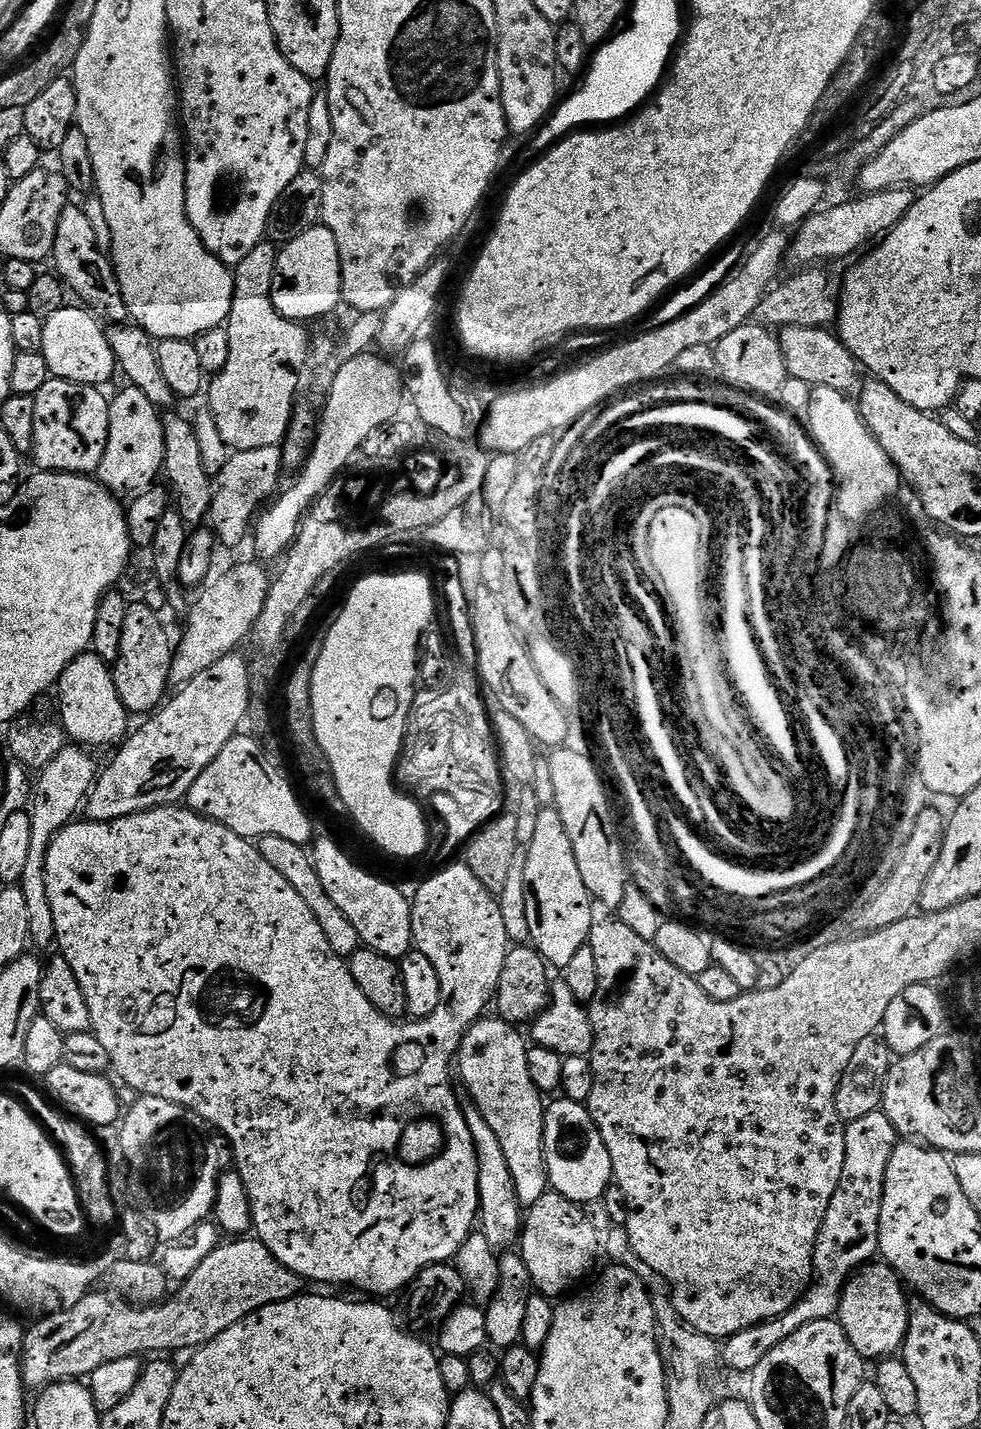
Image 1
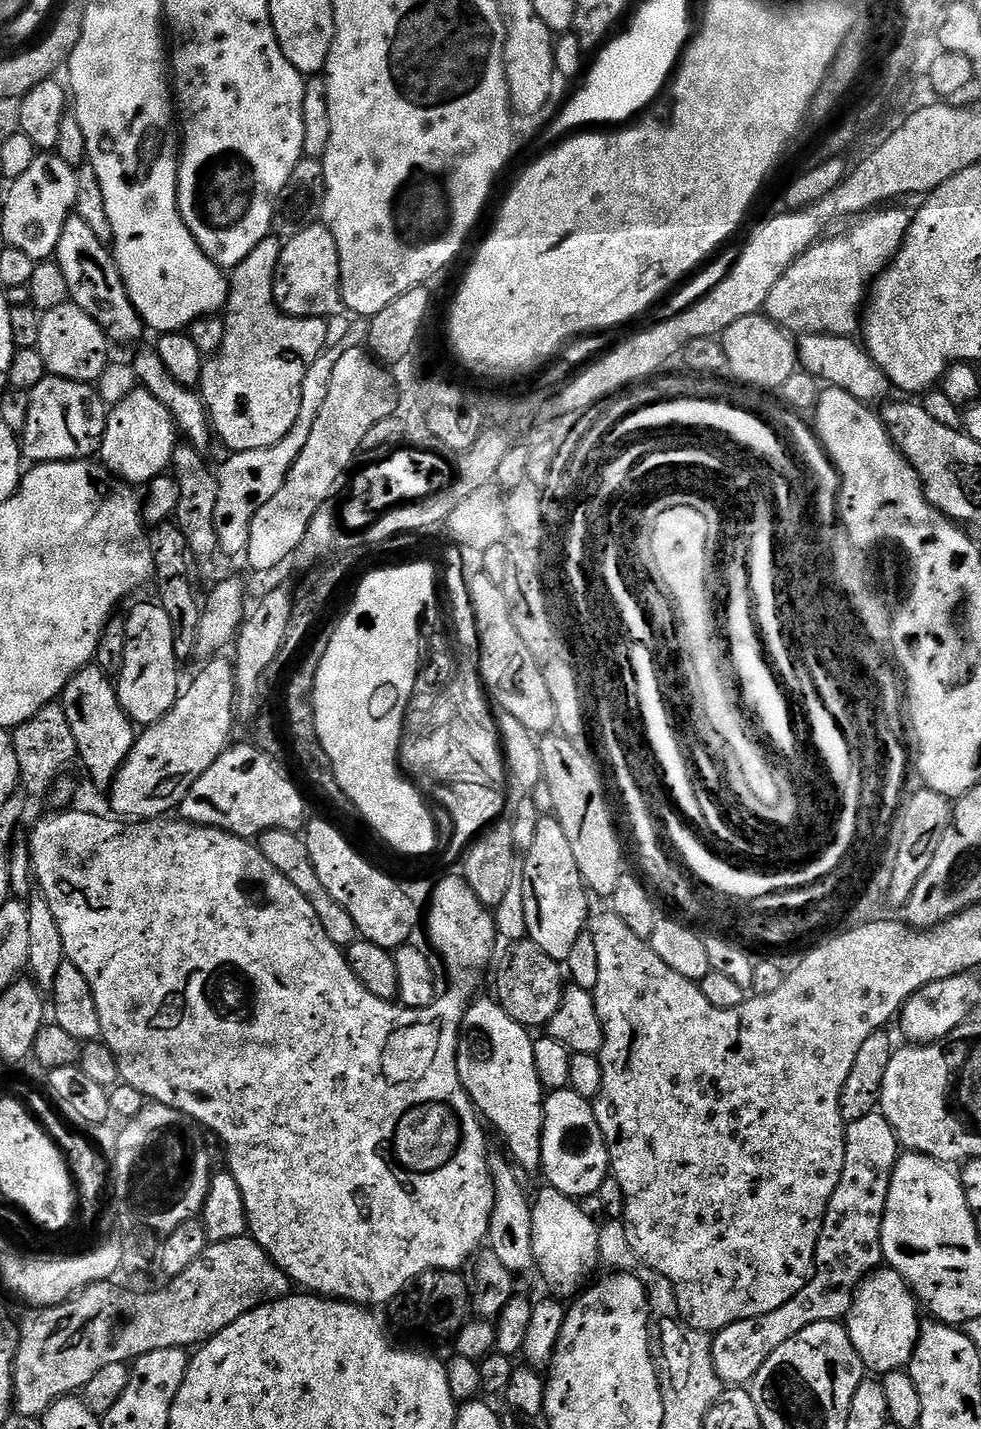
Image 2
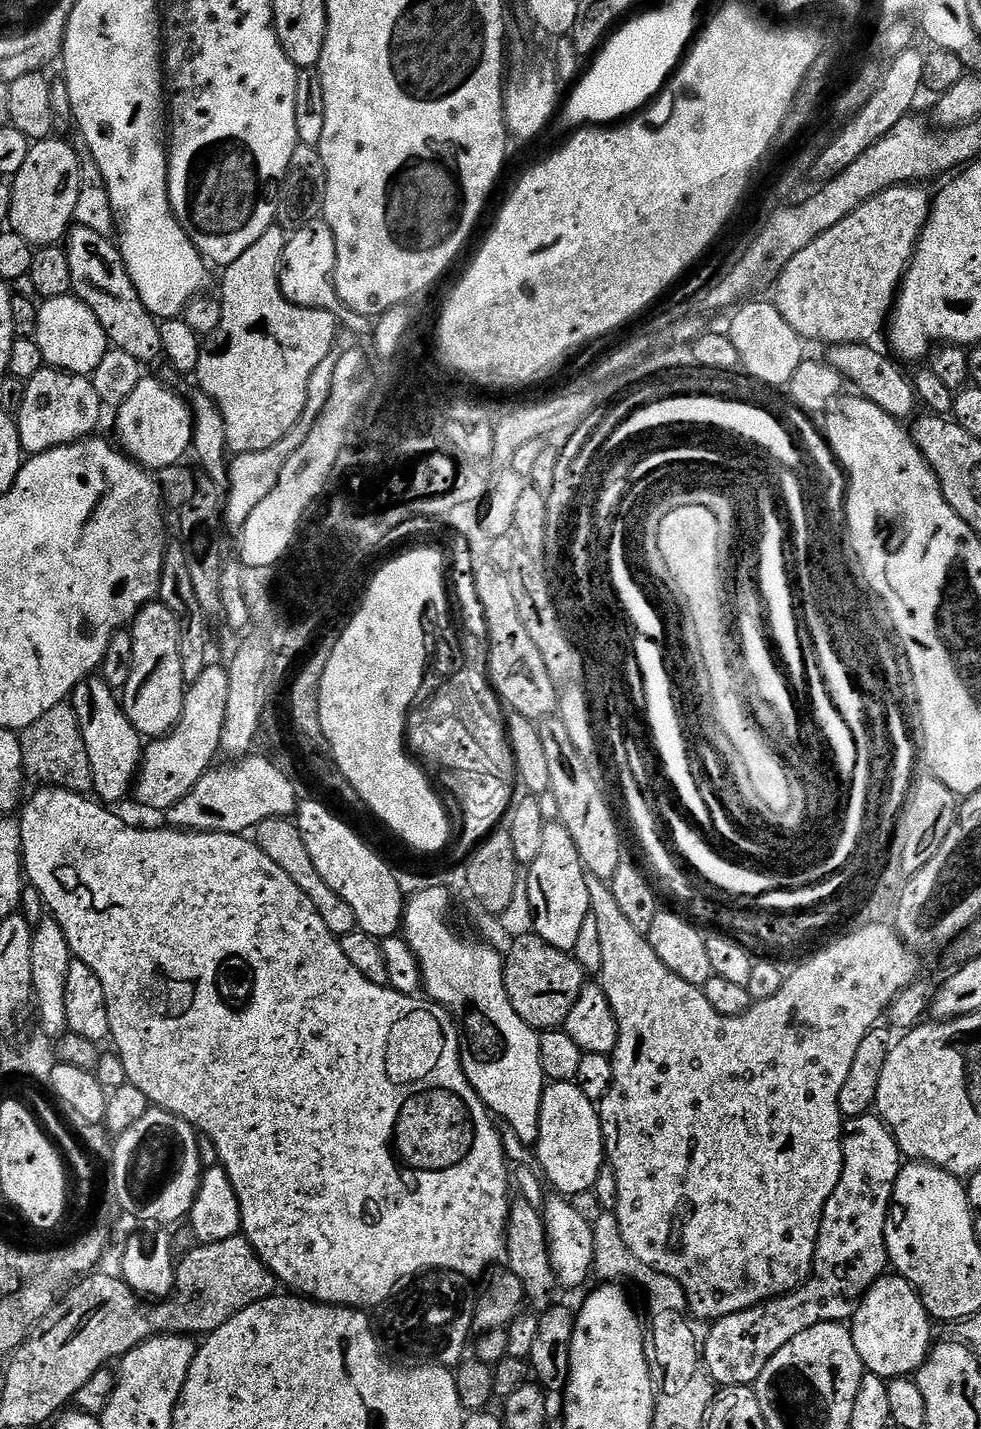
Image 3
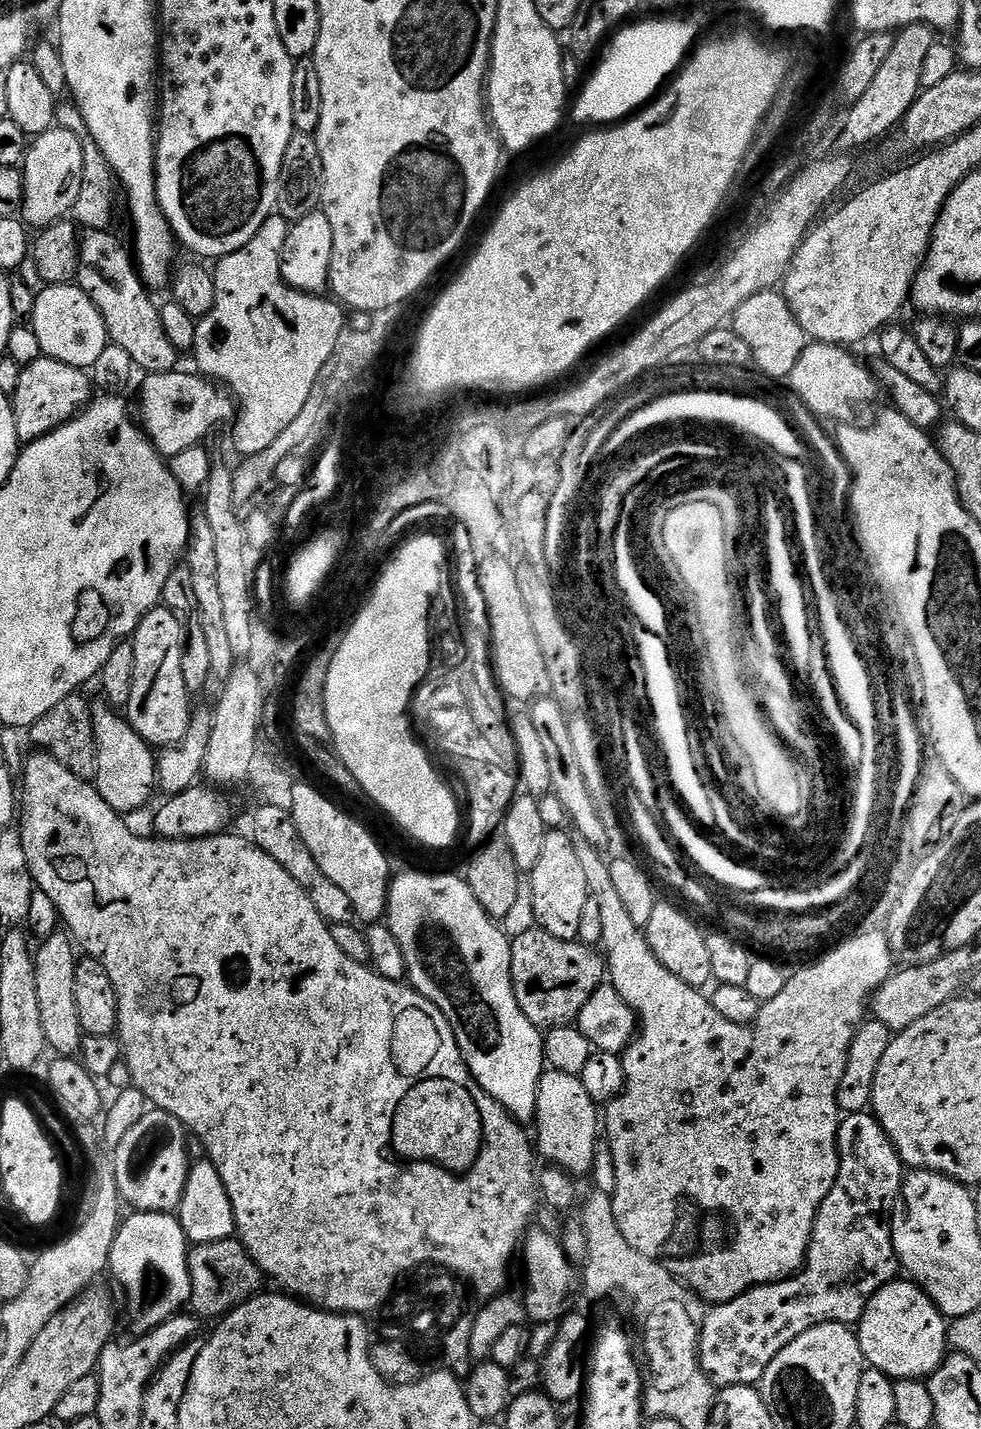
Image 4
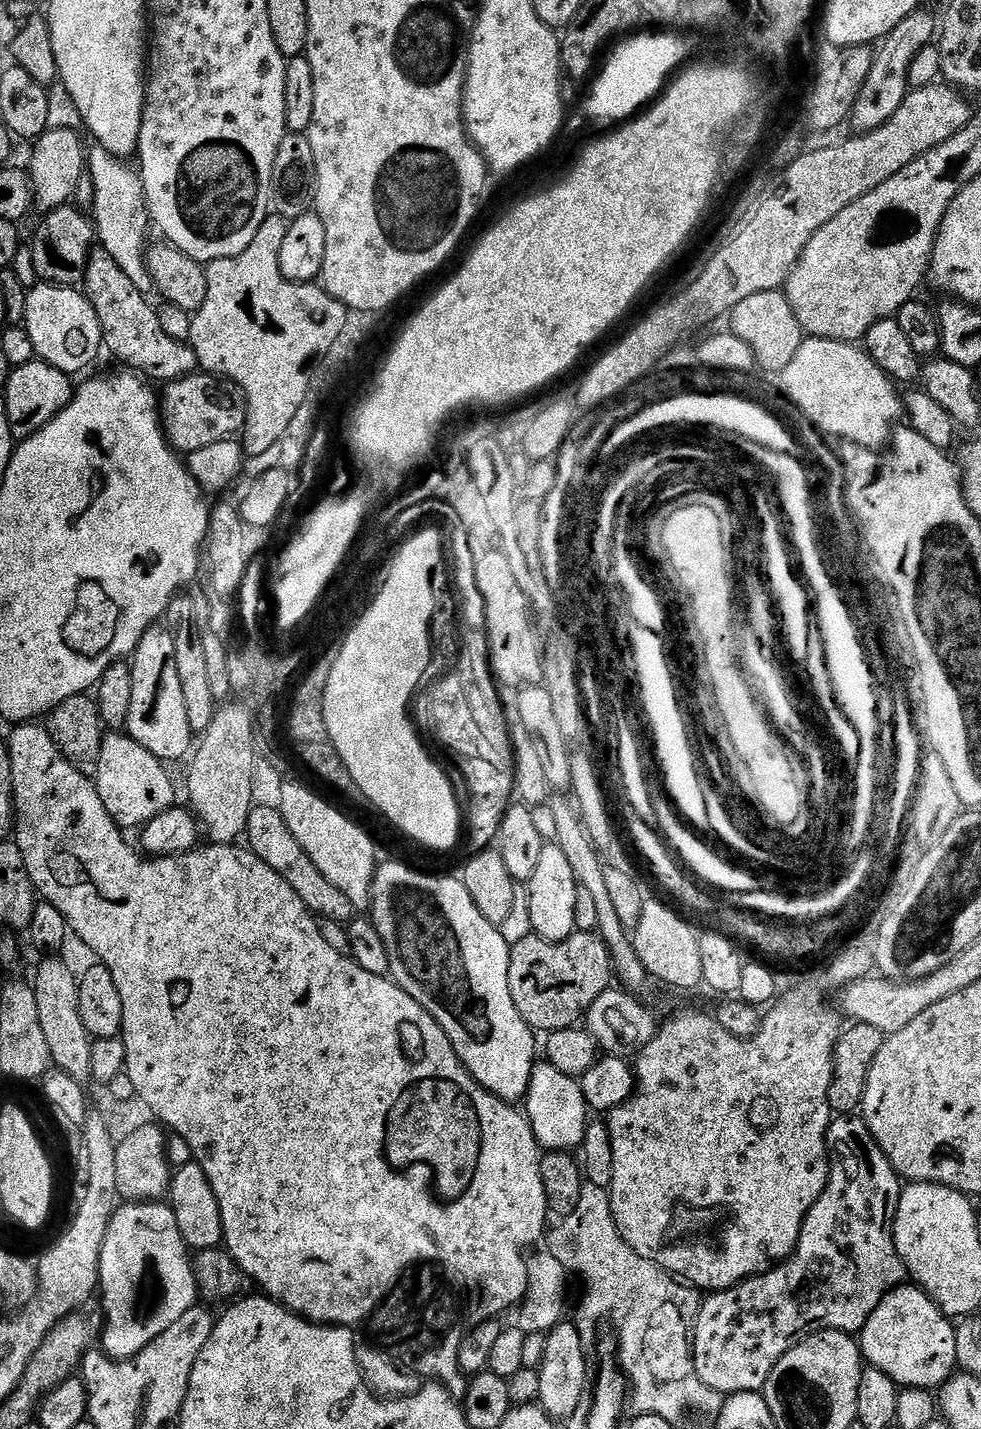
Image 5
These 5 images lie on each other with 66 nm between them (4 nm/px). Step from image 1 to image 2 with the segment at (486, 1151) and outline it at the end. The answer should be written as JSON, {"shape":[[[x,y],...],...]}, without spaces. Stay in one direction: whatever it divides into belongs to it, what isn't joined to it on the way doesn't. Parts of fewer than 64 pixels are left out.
{"shape":[[[492,1150],[488,1153],[488,1163],[492,1165],[492,1174],[496,1181],[496,1211],[488,1229],[486,1244],[494,1250],[494,1254],[498,1254],[502,1266],[506,1266],[513,1274],[530,1270],[532,1272],[536,1263],[532,1221],[533,1201],[524,1189],[523,1182],[520,1181],[521,1173],[515,1163],[503,1151],[500,1152]]]}

